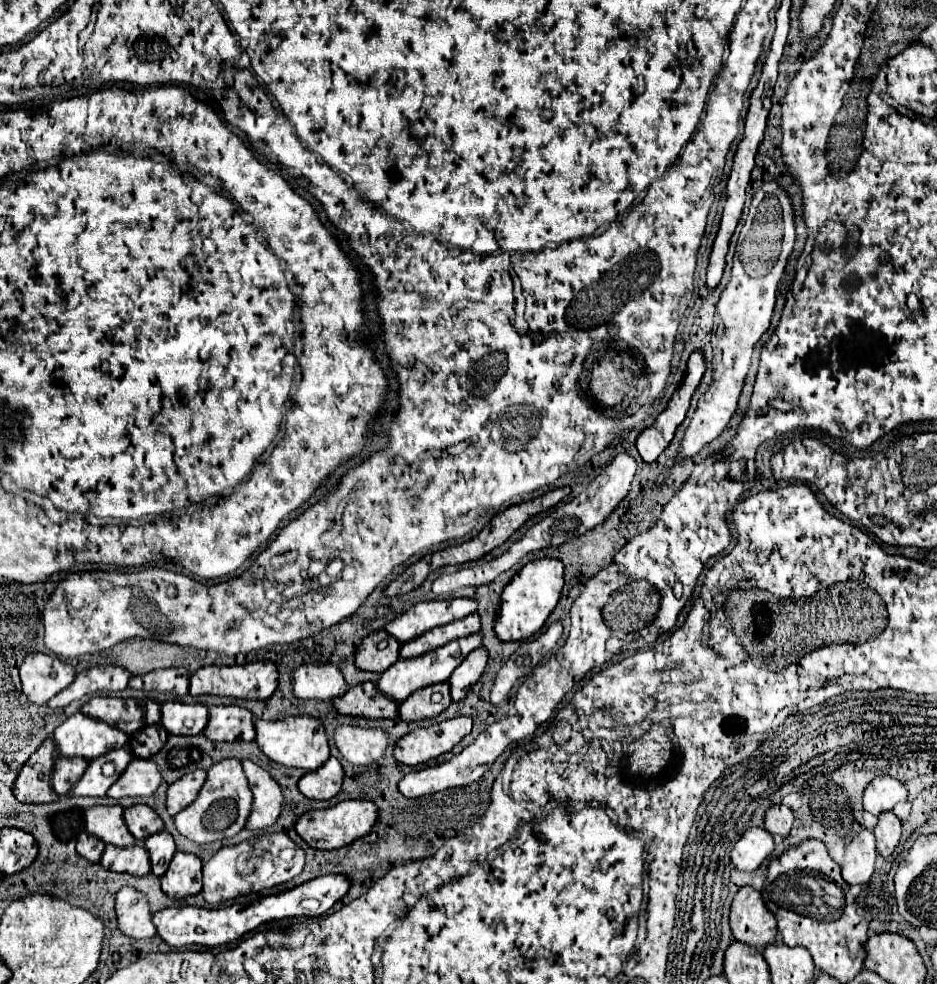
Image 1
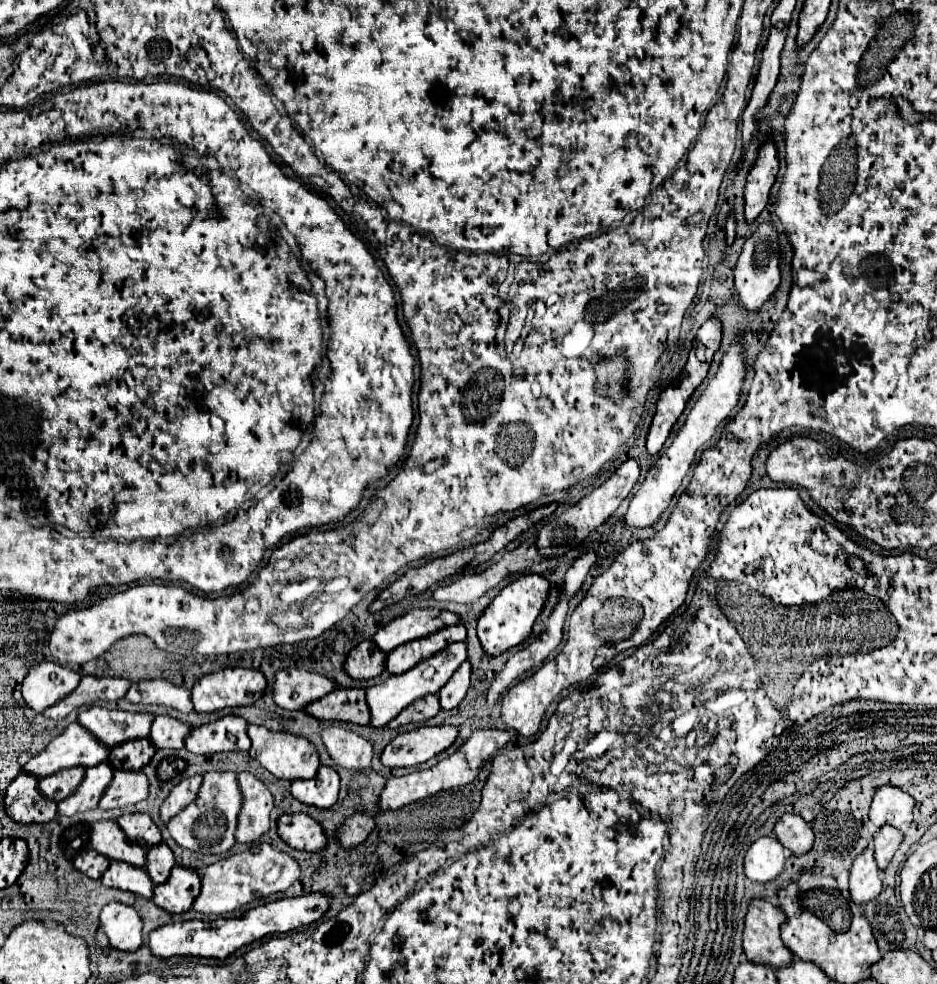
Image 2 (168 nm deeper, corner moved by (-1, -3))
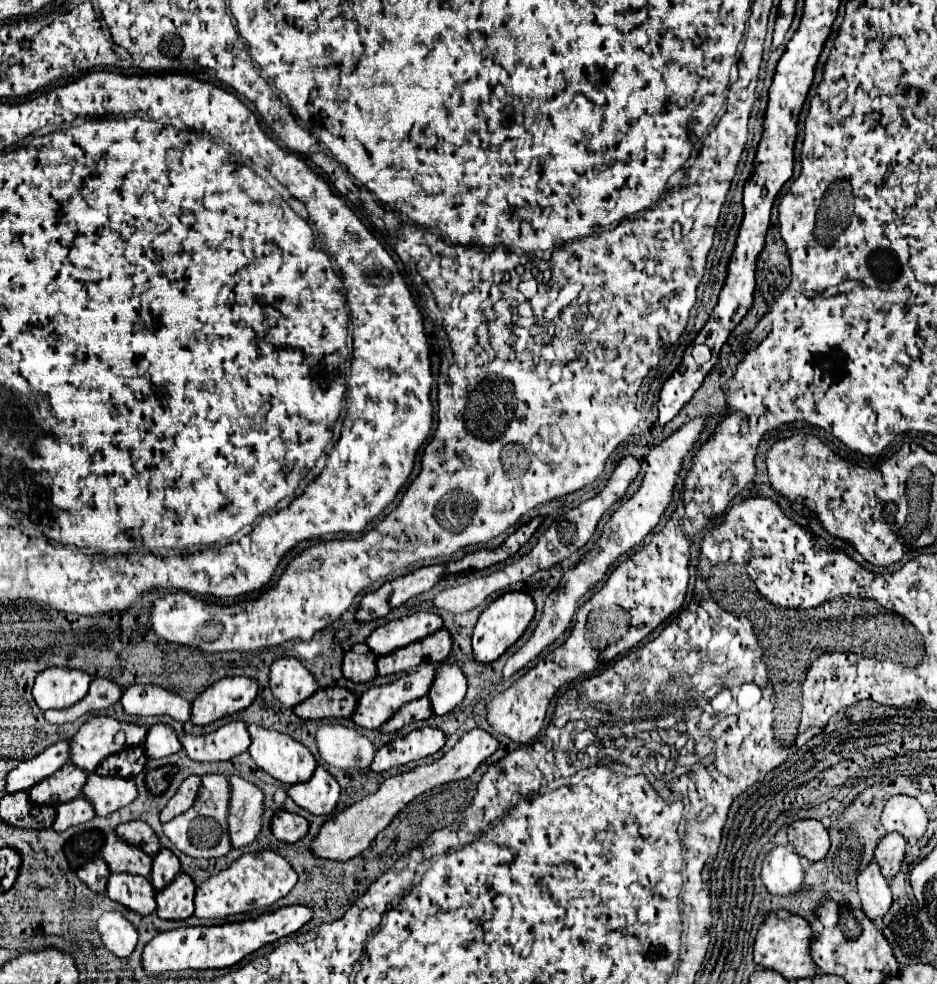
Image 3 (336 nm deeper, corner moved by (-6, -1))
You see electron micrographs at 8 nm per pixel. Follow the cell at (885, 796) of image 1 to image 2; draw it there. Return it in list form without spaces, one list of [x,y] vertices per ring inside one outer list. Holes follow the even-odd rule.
[[[883,786],[875,792],[869,818],[875,826],[891,824],[901,828],[903,824],[913,822],[913,806],[915,800],[897,786]]]

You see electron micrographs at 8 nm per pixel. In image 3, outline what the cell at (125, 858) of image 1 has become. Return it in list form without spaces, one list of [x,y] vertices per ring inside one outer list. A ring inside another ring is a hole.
[[[110,874],[106,894],[114,900],[124,904],[126,908],[146,916],[156,910],[154,894],[156,890],[144,876],[128,876],[128,874]]]

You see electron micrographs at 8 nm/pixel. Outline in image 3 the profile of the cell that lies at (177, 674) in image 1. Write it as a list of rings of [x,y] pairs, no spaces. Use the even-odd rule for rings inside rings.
[[[132,684],[130,688],[124,690],[120,702],[126,714],[138,716],[168,714],[180,722],[190,720],[190,702],[156,684]]]

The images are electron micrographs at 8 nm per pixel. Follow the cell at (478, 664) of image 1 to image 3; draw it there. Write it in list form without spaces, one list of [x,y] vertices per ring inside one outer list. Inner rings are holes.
[[[448,664],[436,672],[436,680],[430,688],[430,702],[434,714],[442,716],[452,712],[466,696],[466,676],[458,664]]]

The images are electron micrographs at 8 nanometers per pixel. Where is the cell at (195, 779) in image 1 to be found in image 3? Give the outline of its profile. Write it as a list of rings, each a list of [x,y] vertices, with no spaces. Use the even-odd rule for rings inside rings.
[[[194,774],[194,776],[188,776],[188,778],[182,782],[182,786],[178,788],[178,792],[172,796],[172,800],[166,804],[166,808],[162,810],[160,820],[162,820],[162,822],[170,822],[174,816],[186,812],[186,810],[194,804],[194,800],[196,800],[196,796],[198,796],[200,782],[202,782],[200,776],[196,776],[196,774]]]

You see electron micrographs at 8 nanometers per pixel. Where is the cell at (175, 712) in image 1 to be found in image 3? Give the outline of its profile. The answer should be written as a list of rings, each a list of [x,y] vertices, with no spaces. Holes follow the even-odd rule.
[[[154,724],[148,728],[148,736],[144,742],[144,752],[148,758],[162,758],[182,750],[178,734],[168,724]]]

